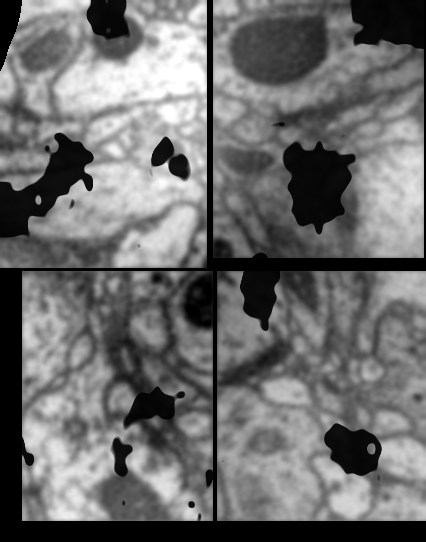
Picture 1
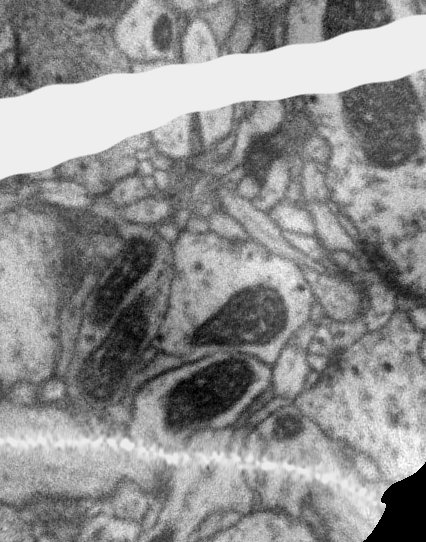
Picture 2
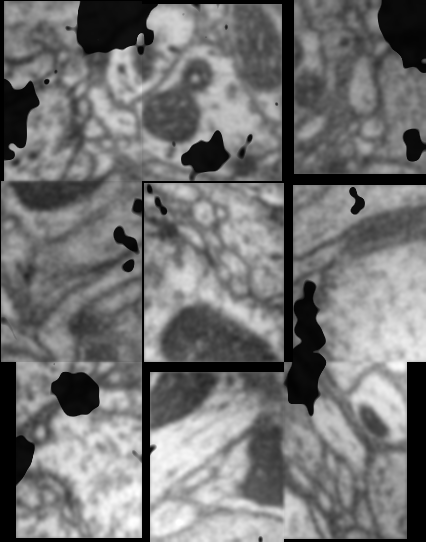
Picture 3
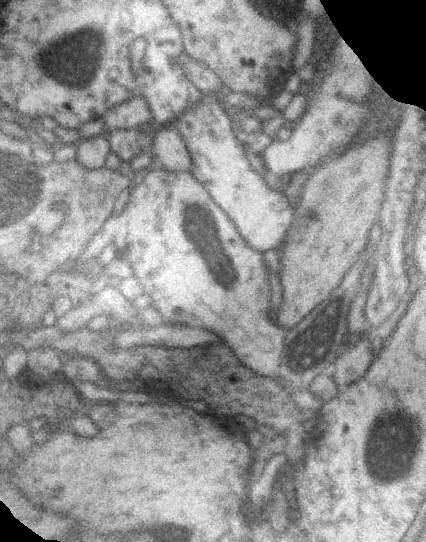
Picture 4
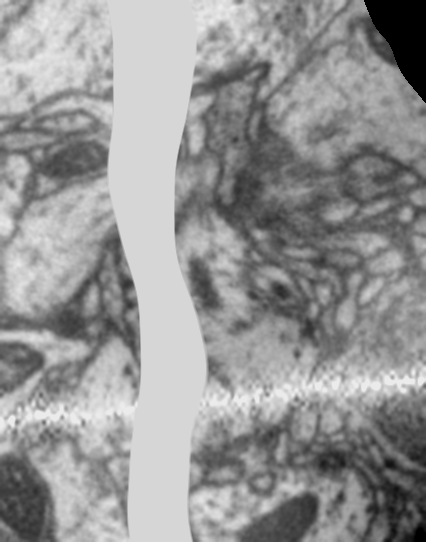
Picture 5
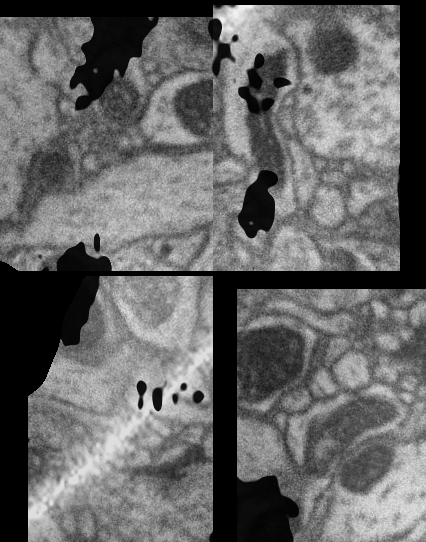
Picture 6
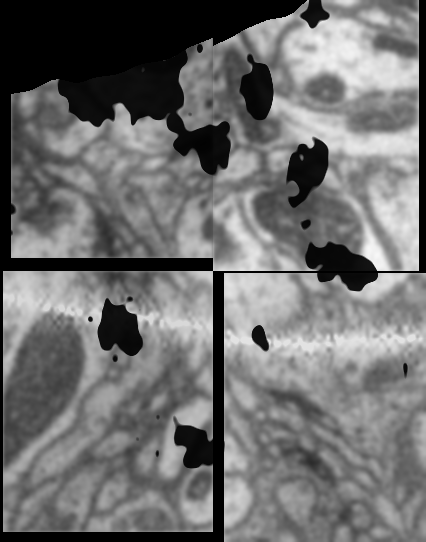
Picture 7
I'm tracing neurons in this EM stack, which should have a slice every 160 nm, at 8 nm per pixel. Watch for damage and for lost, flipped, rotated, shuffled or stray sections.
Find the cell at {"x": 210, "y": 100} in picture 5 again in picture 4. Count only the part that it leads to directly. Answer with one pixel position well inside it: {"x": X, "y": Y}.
{"x": 183, "y": 247}

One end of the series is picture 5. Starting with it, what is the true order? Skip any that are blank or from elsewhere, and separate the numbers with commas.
5, 4, 1, 3, 2, 7, 6

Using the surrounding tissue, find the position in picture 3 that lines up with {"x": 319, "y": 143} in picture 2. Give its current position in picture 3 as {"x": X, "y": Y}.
{"x": 242, "y": 280}

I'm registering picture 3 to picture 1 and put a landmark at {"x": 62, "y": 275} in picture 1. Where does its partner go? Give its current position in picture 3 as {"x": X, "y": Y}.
{"x": 38, "y": 114}

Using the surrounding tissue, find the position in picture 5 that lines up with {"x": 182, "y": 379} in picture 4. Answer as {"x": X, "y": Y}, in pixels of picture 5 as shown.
{"x": 258, "y": 182}

